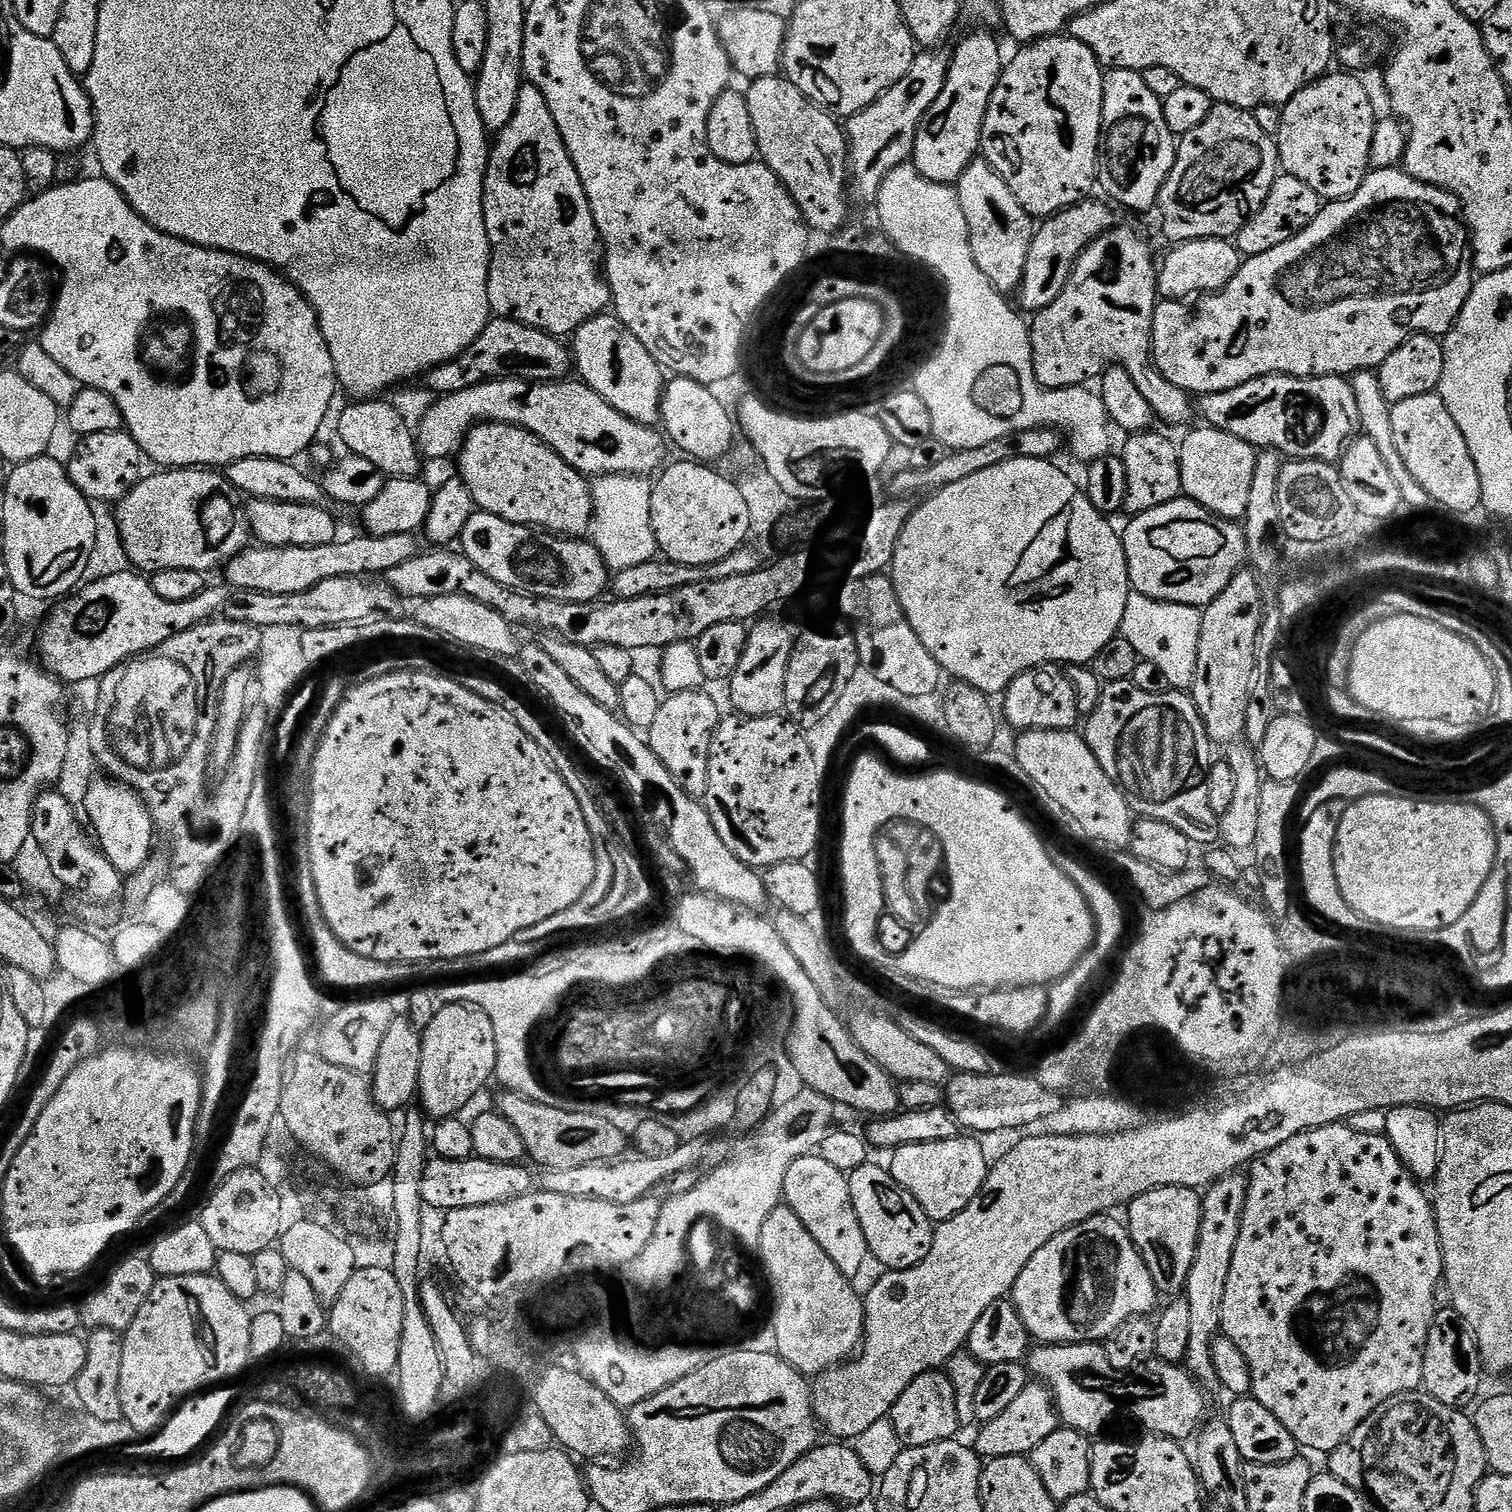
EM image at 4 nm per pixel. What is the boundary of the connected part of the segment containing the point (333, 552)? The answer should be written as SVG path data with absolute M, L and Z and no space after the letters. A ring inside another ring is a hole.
M411 532L390 534L389 536L359 535L353 540L340 538L334 544L314 546L313 548L249 546L228 561L226 565L227 583L233 589L241 592L298 594L318 586L318 582L326 582L326 578L379 577L381 574L394 570L394 566L402 566L402 562L410 562L410 558L419 556L422 551L421 541Z

